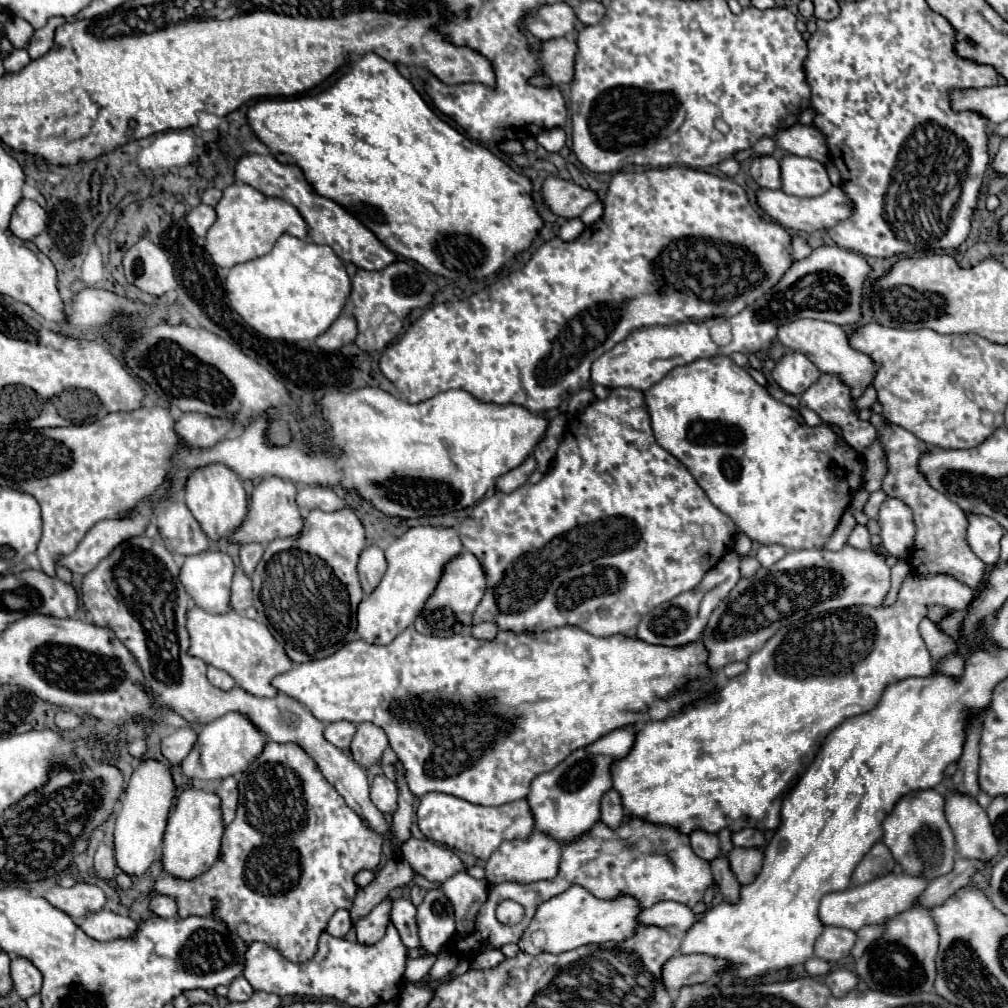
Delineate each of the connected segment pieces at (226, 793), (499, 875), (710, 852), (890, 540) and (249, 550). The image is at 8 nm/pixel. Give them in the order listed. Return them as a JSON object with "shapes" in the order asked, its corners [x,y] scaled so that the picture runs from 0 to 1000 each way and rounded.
{"shapes":[[[[226,770],[220,774],[220,778],[214,782],[214,788],[220,792],[220,808],[222,808],[222,817],[228,817],[234,808],[234,796],[236,796],[236,782],[234,774]]],[[[530,823],[522,833],[502,833],[482,855],[482,873],[486,877],[494,875],[534,875],[546,873],[554,867],[558,837],[540,825]]],[[[694,821],[685,827],[685,837],[687,837],[687,843],[698,853],[706,853],[706,851],[710,851],[714,847],[712,829],[702,827],[702,825],[694,823]]],[[[879,494],[871,508],[877,546],[887,554],[899,554],[907,540],[905,506],[891,494]]],[[[242,540],[238,544],[238,558],[240,558],[240,565],[244,565],[244,569],[248,571],[254,563],[254,560],[258,558],[262,550],[262,542],[260,540]]]]}

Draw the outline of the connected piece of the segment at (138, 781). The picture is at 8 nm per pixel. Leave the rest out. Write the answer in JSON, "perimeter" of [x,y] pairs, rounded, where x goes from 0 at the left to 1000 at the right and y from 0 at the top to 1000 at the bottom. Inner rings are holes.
{"perimeter":[[[145,754],[141,756],[141,760],[135,762],[115,810],[113,843],[119,863],[123,863],[129,869],[139,869],[153,855],[159,841],[159,833],[163,829],[163,821],[173,790],[175,790],[175,782],[169,770],[169,762],[163,756]]]}

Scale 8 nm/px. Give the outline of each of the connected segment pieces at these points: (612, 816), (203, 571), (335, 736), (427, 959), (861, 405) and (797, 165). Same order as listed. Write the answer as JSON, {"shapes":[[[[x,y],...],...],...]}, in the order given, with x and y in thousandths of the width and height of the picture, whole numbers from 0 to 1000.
{"shapes":[[[[605,782],[605,784],[597,790],[595,806],[597,806],[595,813],[597,813],[601,819],[605,819],[605,821],[615,819],[615,815],[619,813],[621,808],[619,808],[619,802],[617,802],[617,796],[615,796],[615,788],[613,788],[609,782]]],[[[212,546],[194,550],[194,552],[187,552],[179,565],[179,577],[185,581],[185,587],[188,589],[188,593],[194,597],[194,601],[198,601],[200,605],[208,609],[222,609],[222,607],[232,605],[228,599],[230,571],[232,571],[230,554],[222,548],[212,548]]],[[[331,716],[331,718],[325,718],[321,722],[321,732],[327,738],[331,738],[333,742],[343,744],[349,736],[351,724],[353,724],[353,718],[349,718],[349,716]]],[[[419,946],[413,952],[405,952],[403,964],[401,964],[401,972],[403,974],[409,974],[409,976],[411,974],[417,974],[425,966],[425,962],[429,960],[431,954],[433,954],[433,948],[431,946]]],[[[867,385],[859,387],[859,391],[847,401],[847,409],[853,409],[853,407],[857,407],[857,405],[863,405],[865,401],[869,401],[869,389],[867,389]]],[[[782,153],[776,161],[776,188],[788,194],[813,194],[823,188],[823,177],[812,159]]]]}

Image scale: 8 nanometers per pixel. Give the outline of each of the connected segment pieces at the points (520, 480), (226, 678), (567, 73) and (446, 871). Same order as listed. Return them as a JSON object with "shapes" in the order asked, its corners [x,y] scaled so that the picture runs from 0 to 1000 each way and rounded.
{"shapes":[[[[526,450],[514,464],[498,470],[498,472],[492,476],[492,484],[494,484],[496,488],[502,488],[502,490],[504,490],[504,488],[512,486],[514,482],[522,480],[524,472],[526,472],[530,466],[532,466],[532,454]]],[[[206,661],[206,675],[210,681],[214,681],[218,685],[230,685],[232,683],[232,673],[226,667],[216,665],[212,661]]],[[[552,38],[550,42],[540,42],[536,62],[540,67],[538,75],[530,75],[526,81],[532,85],[544,83],[563,83],[569,75],[569,54],[573,46],[562,38]]],[[[407,831],[397,841],[397,851],[403,853],[413,867],[429,875],[442,875],[446,867],[462,863],[458,853],[446,841],[431,837],[427,833]]]]}

